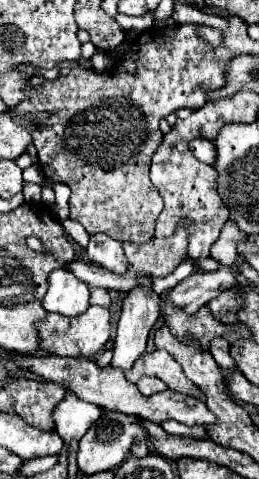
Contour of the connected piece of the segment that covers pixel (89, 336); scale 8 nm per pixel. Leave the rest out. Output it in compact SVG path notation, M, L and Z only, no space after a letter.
M89 306L81 316L69 318L61 314L47 314L39 324L35 324L39 334L39 350L55 356L85 356L93 358L107 344L111 334L111 316L103 306Z

